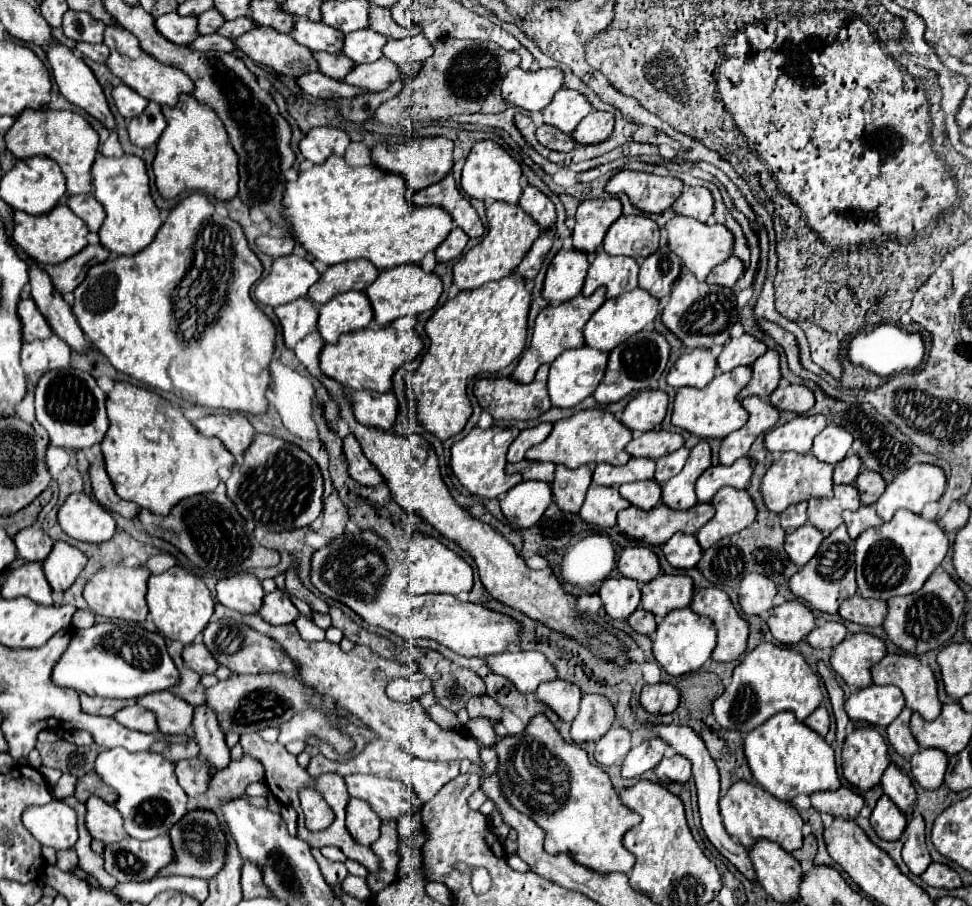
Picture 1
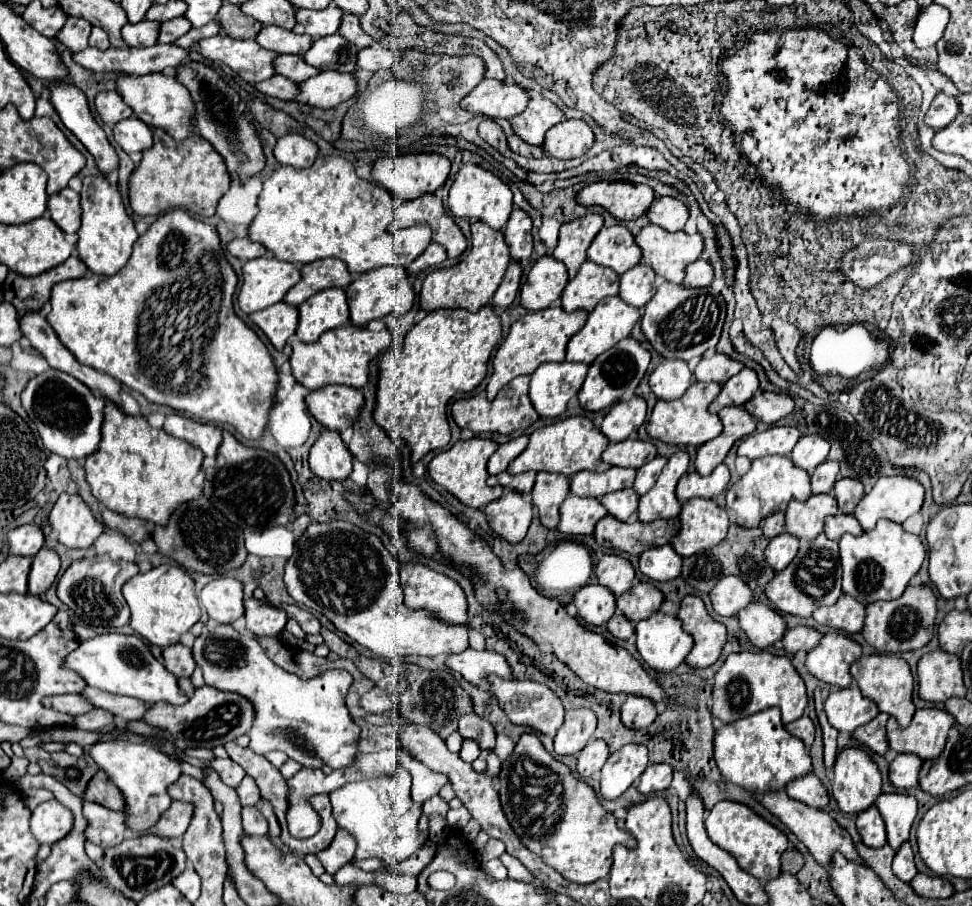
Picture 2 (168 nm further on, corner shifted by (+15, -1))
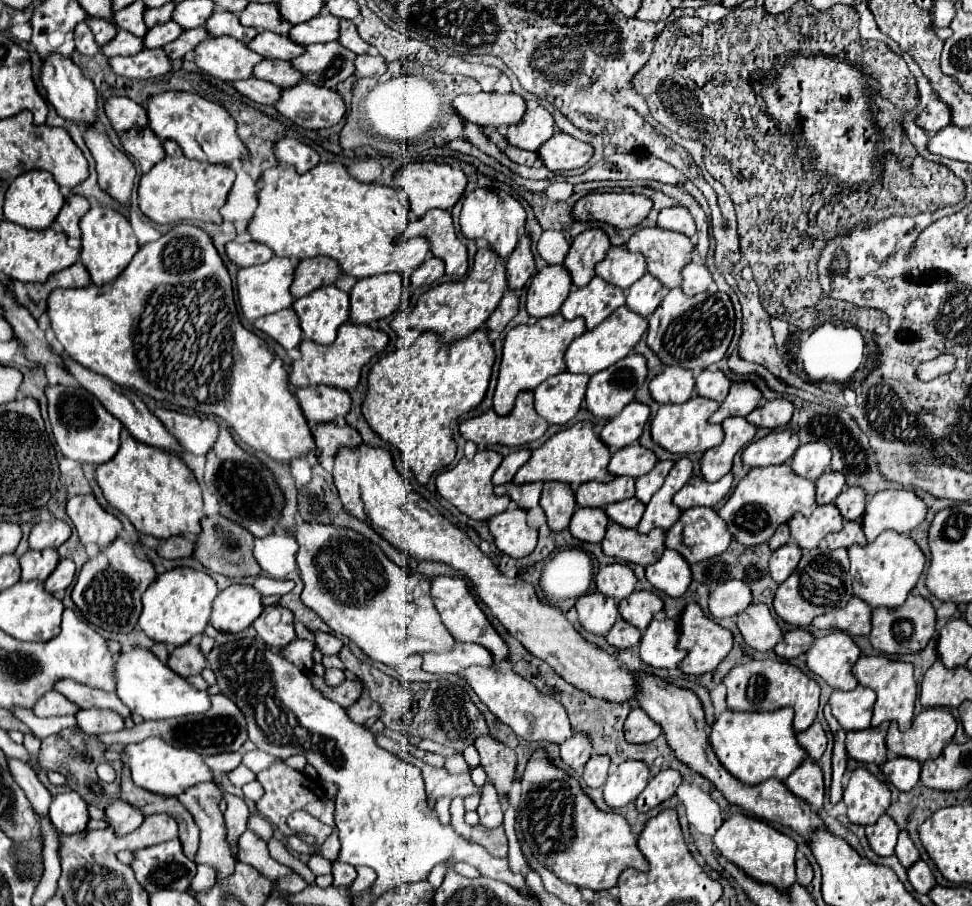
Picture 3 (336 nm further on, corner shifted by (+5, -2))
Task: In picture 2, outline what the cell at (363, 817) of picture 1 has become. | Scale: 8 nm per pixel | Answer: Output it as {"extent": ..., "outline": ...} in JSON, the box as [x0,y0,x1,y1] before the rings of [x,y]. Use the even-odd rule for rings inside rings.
{"extent":[317,829,355,875],"outline":[[[341,829],[337,831],[333,843],[329,845],[329,849],[317,853],[317,859],[323,863],[325,871],[329,875],[335,875],[343,865],[351,863],[353,861],[353,855],[355,855],[355,843],[353,843],[353,837],[349,833],[343,833]]]}

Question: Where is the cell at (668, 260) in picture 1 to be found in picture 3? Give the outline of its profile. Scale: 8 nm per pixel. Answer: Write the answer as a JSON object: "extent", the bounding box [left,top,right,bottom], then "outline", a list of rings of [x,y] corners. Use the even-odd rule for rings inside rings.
{"extent":[627,272,663,318],"outline":[[[647,272],[633,286],[627,288],[627,306],[633,312],[637,312],[637,314],[641,314],[641,316],[647,318],[659,306],[661,298],[663,298],[661,290],[663,290],[663,284],[657,282]]]}

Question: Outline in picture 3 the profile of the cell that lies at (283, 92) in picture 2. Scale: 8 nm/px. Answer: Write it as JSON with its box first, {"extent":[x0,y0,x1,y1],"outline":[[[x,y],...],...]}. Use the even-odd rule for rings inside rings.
{"extent":[231,78,283,104],"outline":[[[249,78],[249,80],[239,80],[239,82],[231,82],[235,86],[235,90],[239,90],[243,96],[261,102],[261,104],[273,104],[279,100],[279,94],[283,92],[283,88],[267,82],[267,80],[259,80],[259,78]]]}

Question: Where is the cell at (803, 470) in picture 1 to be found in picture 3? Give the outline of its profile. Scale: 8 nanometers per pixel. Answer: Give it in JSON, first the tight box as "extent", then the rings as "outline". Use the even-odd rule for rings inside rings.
{"extent":[719,464,815,546],"outline":[[[777,464],[767,468],[753,468],[737,484],[725,506],[719,508],[719,514],[723,520],[727,520],[727,528],[731,530],[735,540],[747,546],[755,546],[767,542],[771,534],[777,530],[777,526],[789,522],[789,518],[795,512],[807,516],[811,514],[813,508],[815,508],[815,482],[793,474],[789,464]]]}

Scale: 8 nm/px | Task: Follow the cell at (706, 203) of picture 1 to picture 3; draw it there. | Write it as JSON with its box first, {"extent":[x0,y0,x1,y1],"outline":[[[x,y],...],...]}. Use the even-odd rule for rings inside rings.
{"extent":[657,206,695,238],"outline":[[[671,206],[671,208],[663,208],[659,212],[657,218],[657,226],[663,230],[673,230],[673,232],[681,232],[687,234],[689,238],[695,236],[695,220],[691,216],[691,212],[683,206]]]}

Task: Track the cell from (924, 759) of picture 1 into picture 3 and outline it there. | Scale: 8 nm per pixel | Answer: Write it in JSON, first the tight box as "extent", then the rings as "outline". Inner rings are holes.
{"extent":[883,758,921,792],"outline":[[[897,758],[889,760],[883,764],[883,774],[887,780],[899,788],[901,792],[909,792],[917,786],[919,774],[921,774],[921,764],[915,762],[913,758]]]}

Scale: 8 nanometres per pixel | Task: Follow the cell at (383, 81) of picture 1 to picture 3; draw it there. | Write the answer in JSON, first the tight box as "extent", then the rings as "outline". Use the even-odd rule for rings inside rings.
{"extent":[275,80,347,130],"outline":[[[307,80],[285,88],[275,108],[295,124],[309,130],[335,126],[347,110],[343,96],[335,88],[317,86]]]}

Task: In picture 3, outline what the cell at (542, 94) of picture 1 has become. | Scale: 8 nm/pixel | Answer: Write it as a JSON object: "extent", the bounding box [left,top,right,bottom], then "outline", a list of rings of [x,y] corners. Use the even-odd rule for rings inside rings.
{"extent":[453,92,527,128],"outline":[[[479,92],[473,96],[457,96],[453,100],[453,108],[467,122],[497,128],[517,124],[527,110],[525,100],[513,92]]]}

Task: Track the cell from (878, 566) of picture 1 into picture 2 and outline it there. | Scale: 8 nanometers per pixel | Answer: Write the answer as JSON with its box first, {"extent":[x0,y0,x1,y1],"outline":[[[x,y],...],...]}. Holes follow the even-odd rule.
{"extent":[839,519,925,605],"outline":[[[881,519],[873,531],[867,531],[859,537],[843,535],[839,549],[843,567],[843,593],[855,597],[863,605],[899,599],[907,589],[909,579],[921,569],[925,559],[925,547],[921,539],[903,531],[899,523],[885,519]]]}

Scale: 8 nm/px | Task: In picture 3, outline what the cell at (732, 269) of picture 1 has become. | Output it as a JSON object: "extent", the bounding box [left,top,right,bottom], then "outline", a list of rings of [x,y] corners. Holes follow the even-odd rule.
{"extent":[681,264,713,296],"outline":[[[689,264],[689,266],[683,268],[681,290],[687,296],[695,296],[699,292],[705,292],[711,282],[713,282],[713,276],[711,276],[711,272],[707,270],[705,264]]]}

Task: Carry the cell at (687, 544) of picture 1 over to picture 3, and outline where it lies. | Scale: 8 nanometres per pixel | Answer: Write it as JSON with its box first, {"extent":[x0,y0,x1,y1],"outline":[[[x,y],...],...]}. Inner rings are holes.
{"extent":[645,550,691,596],"outline":[[[665,550],[665,554],[645,568],[647,580],[657,588],[667,592],[669,596],[681,596],[691,584],[691,570],[683,556],[675,550]]]}

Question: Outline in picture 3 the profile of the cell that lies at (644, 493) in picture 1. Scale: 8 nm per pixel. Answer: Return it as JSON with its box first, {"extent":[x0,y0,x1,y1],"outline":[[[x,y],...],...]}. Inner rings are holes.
{"extent":[605,498,645,528],"outline":[[[627,498],[623,502],[613,502],[611,506],[605,508],[605,512],[613,522],[617,522],[625,528],[637,528],[637,524],[645,512],[645,504],[639,502],[637,498]]]}

